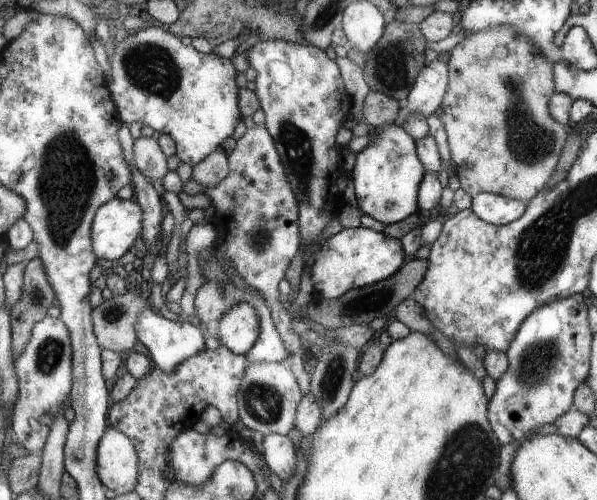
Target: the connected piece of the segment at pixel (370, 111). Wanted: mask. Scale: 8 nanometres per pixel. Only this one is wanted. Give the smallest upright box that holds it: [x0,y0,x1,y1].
[361,91,401,126]

